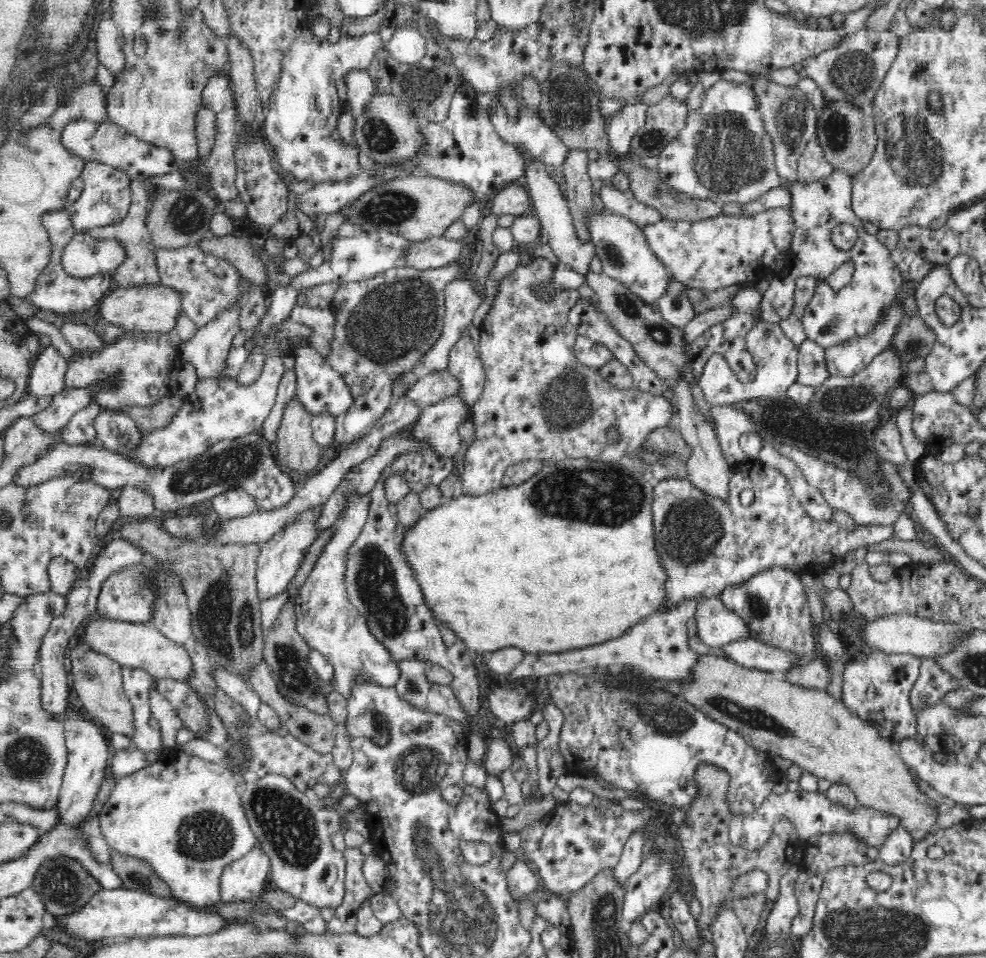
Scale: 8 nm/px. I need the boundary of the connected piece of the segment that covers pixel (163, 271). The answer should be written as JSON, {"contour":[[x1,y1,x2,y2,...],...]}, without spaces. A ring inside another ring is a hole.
{"contour":[[196,244,176,248,159,248,155,252,162,284,178,296,181,308,199,326,208,326,234,306,244,282,250,283,240,269,226,258,204,254]]}

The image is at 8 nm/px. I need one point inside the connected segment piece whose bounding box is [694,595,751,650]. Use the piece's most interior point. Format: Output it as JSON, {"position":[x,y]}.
{"position":[716,626]}

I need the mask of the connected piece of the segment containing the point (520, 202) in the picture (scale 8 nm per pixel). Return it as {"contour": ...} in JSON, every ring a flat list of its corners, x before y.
{"contour":[[522,182,505,186,492,197,491,213,496,214,496,216,512,214,512,216,521,217,531,211,531,198]]}

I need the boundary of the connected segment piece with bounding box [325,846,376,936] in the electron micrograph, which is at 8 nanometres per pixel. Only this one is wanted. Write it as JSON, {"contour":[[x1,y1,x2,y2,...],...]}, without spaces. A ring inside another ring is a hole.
{"contour":[[361,846,343,853,344,894,340,906,337,906,336,916,327,922,325,934,357,934,359,915,376,893,365,876,368,856]]}

